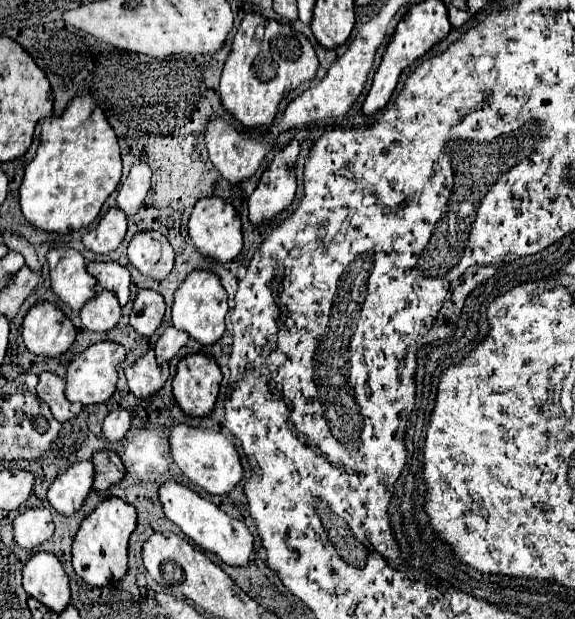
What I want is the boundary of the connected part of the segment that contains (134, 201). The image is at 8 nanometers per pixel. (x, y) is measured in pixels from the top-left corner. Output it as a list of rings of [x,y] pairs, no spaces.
[[[145,163],[133,165],[131,171],[129,171],[127,181],[119,189],[117,207],[121,211],[125,211],[127,217],[133,217],[141,209],[149,187],[151,187],[151,169],[149,169],[149,165],[145,165]]]

